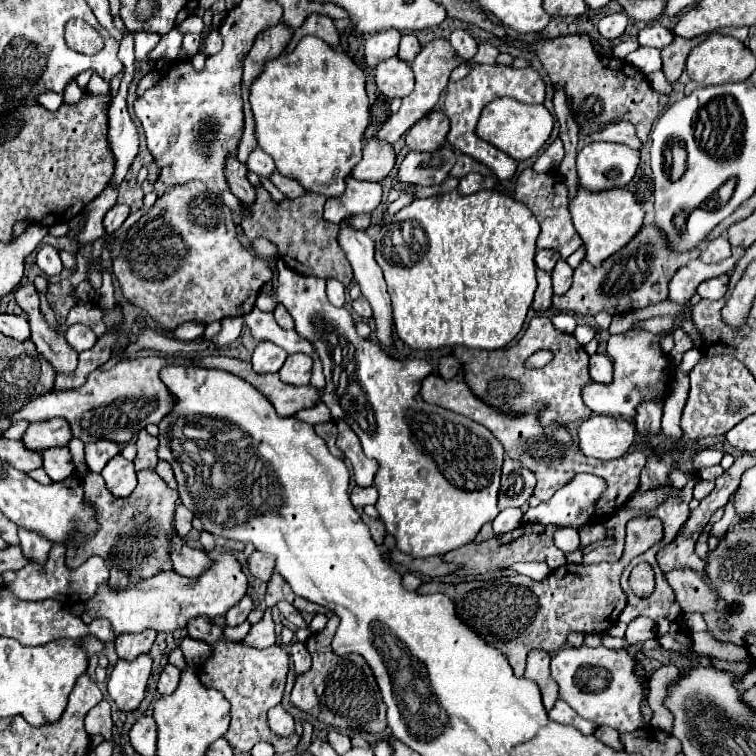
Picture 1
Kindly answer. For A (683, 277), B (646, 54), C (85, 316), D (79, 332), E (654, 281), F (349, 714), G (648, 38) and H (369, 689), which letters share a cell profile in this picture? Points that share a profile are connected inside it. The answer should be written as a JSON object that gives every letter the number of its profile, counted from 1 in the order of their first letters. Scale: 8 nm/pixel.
{"A":1,"B":2,"C":3,"D":4,"E":5,"F":6,"G":7,"H":6}

